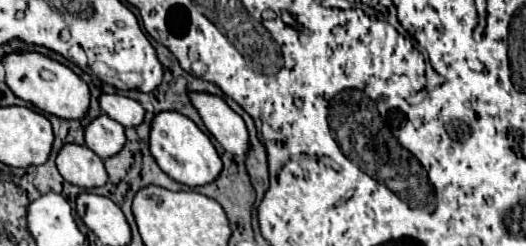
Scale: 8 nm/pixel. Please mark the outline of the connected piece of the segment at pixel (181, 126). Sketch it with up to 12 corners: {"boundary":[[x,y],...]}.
{"boundary":[[183,114],[153,116],[149,152],[185,186],[223,168],[209,136]]}

